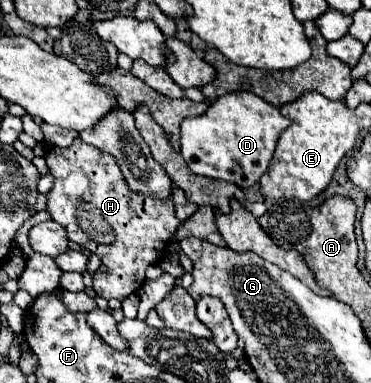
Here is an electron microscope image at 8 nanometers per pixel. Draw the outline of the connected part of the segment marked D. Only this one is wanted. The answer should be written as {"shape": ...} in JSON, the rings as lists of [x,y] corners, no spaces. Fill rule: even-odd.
{"shape":[[[249,91],[227,93],[215,99],[207,113],[187,117],[181,123],[181,155],[193,173],[231,181],[239,187],[251,187],[267,171],[277,139],[287,125],[289,119],[261,97]]]}

